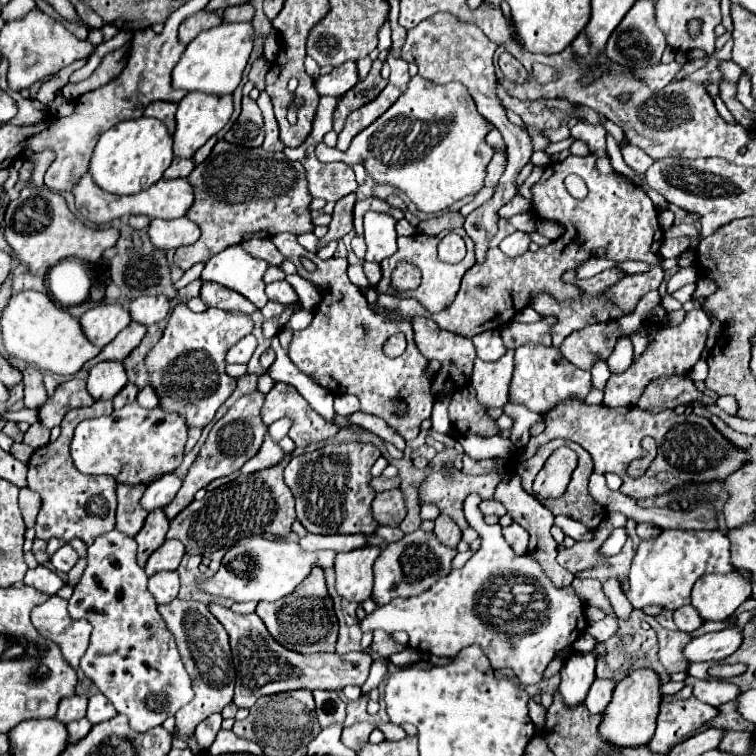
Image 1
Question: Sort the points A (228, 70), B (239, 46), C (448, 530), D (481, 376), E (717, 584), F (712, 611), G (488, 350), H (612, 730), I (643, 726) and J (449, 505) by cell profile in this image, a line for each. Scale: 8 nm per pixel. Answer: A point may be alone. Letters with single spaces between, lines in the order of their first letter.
A B
C
D
E F
G
H I
J

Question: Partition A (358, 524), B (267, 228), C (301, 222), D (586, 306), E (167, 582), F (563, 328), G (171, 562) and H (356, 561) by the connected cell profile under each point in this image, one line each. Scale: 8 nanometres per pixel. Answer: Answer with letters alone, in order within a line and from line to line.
A
B C
D F
E
G
H

